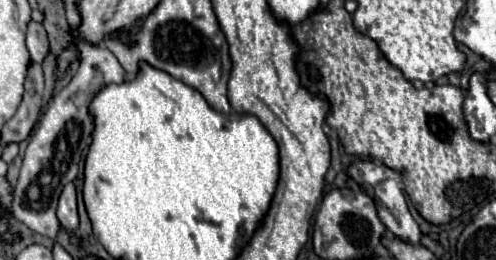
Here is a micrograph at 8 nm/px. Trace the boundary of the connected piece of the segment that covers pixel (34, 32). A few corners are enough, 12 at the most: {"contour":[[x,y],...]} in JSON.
{"contour":[[31,21],[27,49],[35,63],[43,63],[49,53],[47,31]]}

